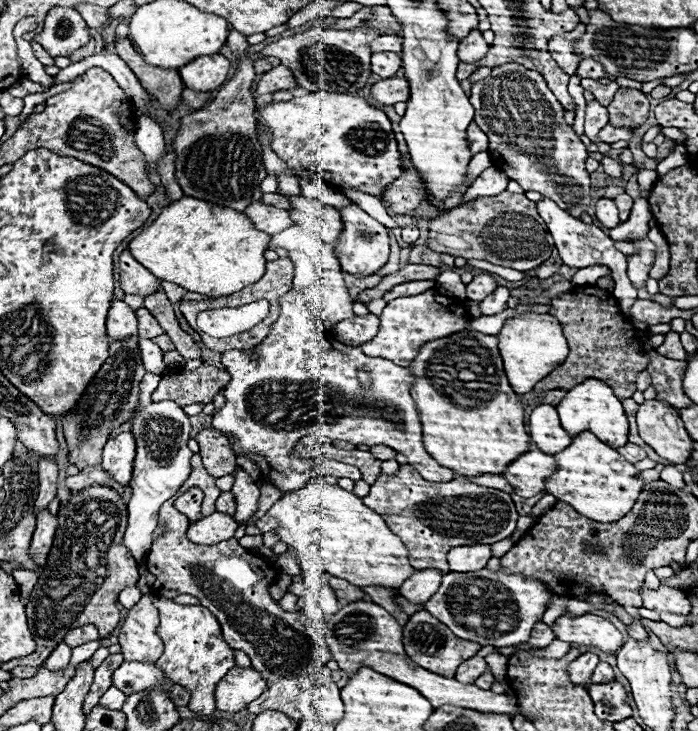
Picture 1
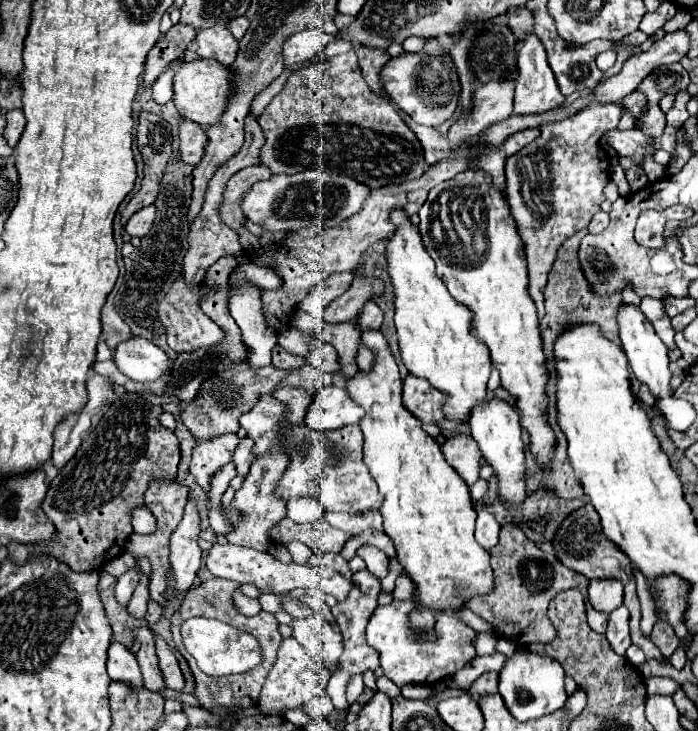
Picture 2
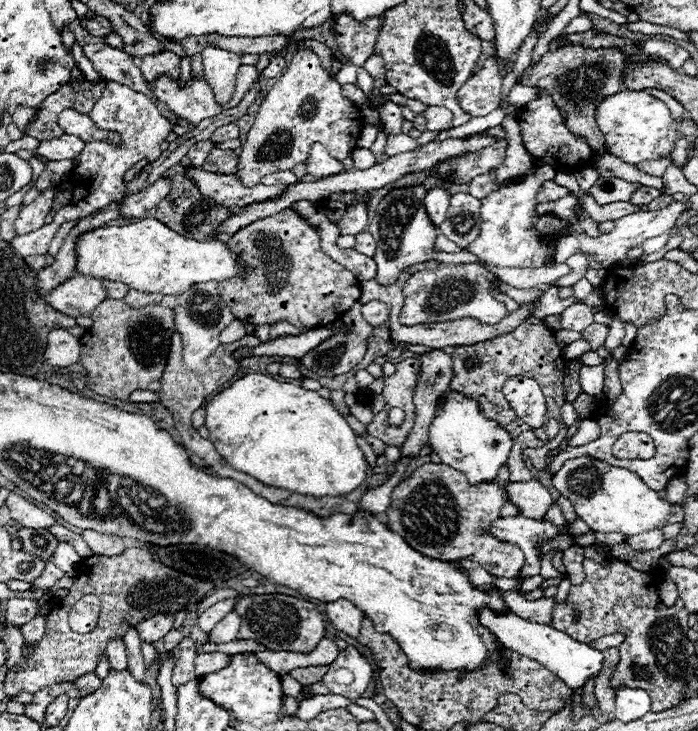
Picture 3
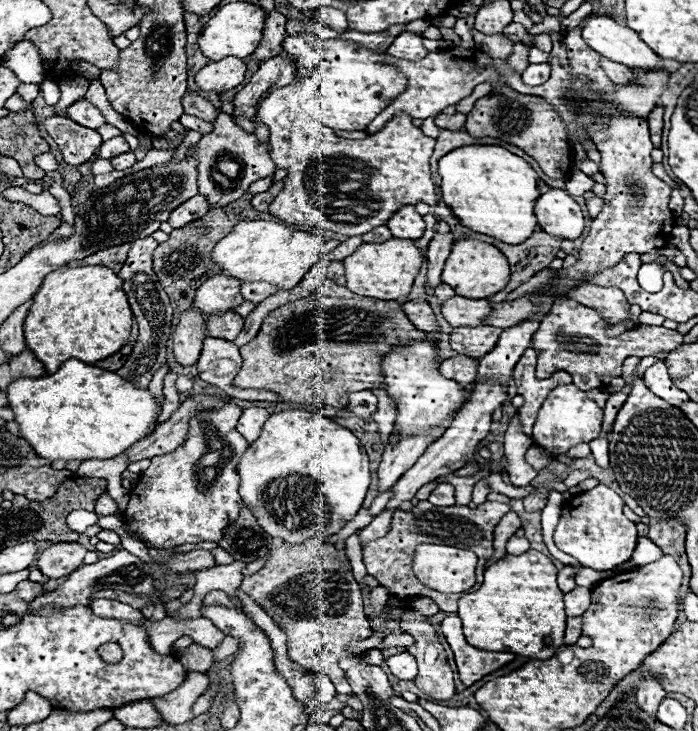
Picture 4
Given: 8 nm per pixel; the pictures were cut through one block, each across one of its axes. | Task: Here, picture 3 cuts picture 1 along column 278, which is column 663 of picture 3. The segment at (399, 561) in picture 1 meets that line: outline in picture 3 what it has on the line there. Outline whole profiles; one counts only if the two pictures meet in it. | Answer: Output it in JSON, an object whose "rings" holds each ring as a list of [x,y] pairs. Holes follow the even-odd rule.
{"rings":[[[582,456],[576,460],[568,460],[554,476],[554,488],[570,498],[574,510],[584,522],[596,532],[620,532],[624,536],[634,536],[642,532],[656,530],[660,524],[668,520],[672,504],[662,500],[658,492],[650,490],[634,472],[626,468],[616,468],[606,462]]]}

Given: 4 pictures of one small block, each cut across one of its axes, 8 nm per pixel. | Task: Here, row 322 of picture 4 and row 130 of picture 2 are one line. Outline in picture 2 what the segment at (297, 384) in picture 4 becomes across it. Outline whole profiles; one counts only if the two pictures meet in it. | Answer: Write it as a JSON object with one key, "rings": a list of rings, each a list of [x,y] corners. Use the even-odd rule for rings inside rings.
{"rings":[[[356,52],[296,70],[258,118],[266,142],[260,162],[274,174],[310,168],[344,174],[370,188],[416,180],[426,170],[424,150],[394,106],[374,94],[362,78]]]}

